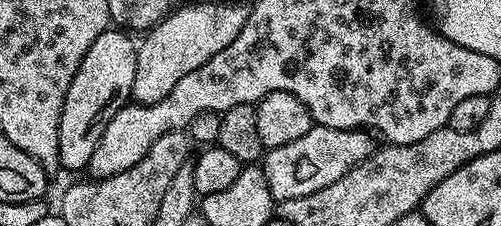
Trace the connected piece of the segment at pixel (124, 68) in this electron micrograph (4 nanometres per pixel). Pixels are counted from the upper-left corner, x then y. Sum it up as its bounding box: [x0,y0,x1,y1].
[59,29,137,172]

